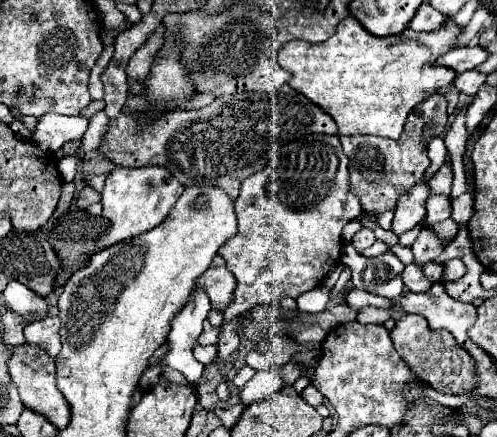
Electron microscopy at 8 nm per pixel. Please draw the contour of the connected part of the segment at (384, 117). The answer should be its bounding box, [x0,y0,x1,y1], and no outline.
[278,16,462,140]

